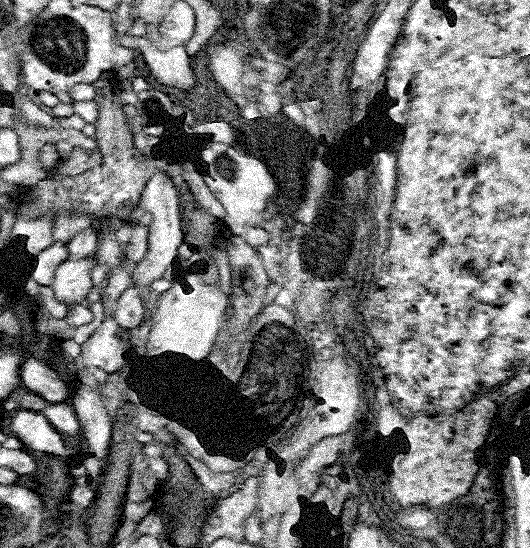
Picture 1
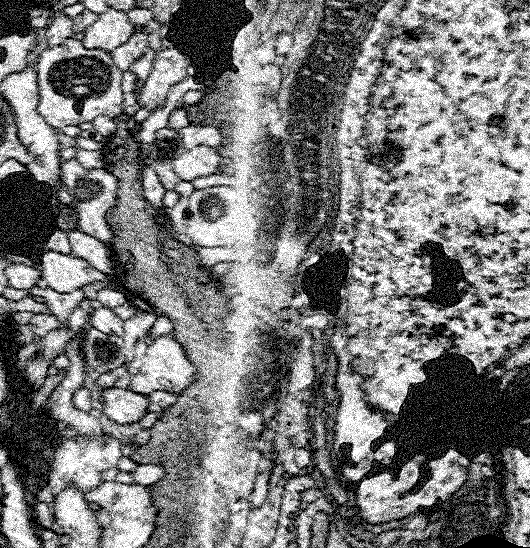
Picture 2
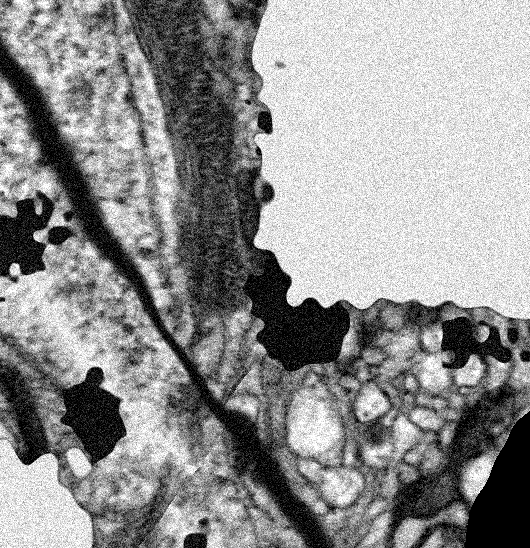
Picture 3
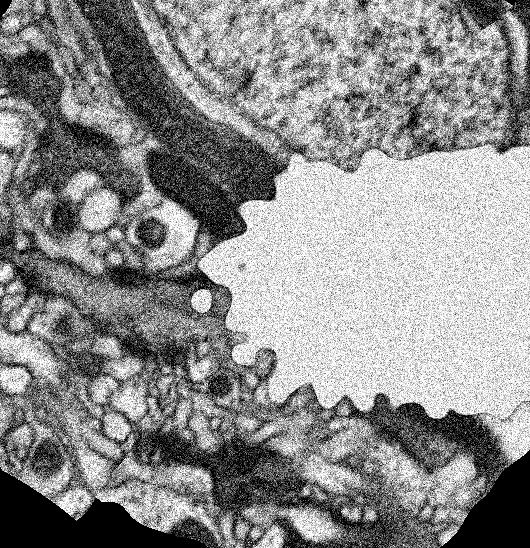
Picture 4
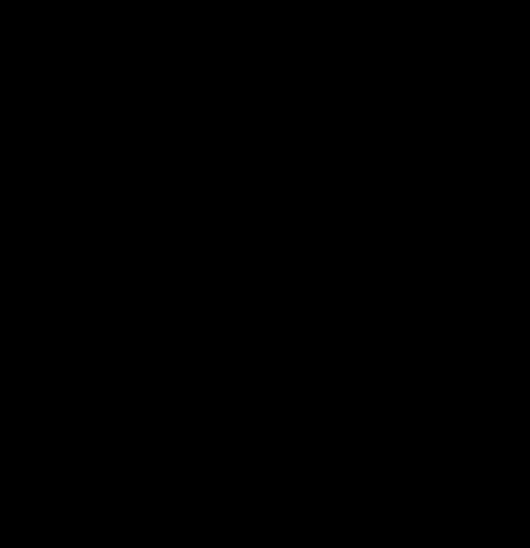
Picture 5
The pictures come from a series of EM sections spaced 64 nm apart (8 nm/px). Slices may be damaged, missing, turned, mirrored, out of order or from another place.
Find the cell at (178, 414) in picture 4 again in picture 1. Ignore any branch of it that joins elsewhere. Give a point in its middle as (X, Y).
(79, 317)

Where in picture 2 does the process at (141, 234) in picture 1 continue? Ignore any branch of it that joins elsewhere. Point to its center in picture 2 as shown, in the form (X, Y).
(62, 272)

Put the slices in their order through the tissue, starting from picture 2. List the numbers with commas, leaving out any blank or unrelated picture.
2, 4, 3, 1

